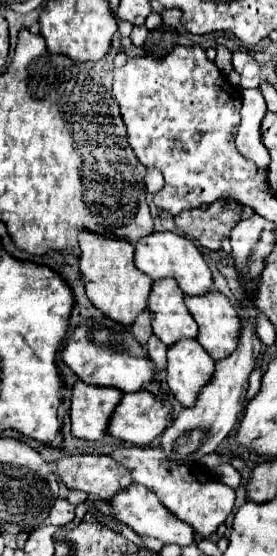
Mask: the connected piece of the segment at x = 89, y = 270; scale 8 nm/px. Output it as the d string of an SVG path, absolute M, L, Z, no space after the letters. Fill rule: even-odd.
M81 232L79 248L81 248L79 270L83 274L87 298L95 308L103 312L105 318L111 318L113 322L119 322L123 326L131 326L135 322L135 316L145 310L147 296L153 282L139 268L135 268L133 244L127 244L125 240L97 236L91 232Z

